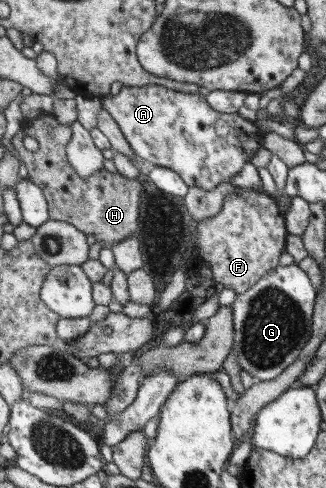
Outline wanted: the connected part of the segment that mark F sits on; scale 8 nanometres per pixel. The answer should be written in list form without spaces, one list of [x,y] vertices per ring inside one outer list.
[[[244,187],[237,188],[236,192],[225,196],[223,207],[221,211],[215,216],[209,219],[204,219],[199,223],[197,227],[197,245],[199,245],[199,251],[201,251],[201,258],[207,261],[211,266],[213,272],[213,279],[216,281],[217,285],[223,284],[225,288],[233,289],[233,291],[239,295],[240,293],[245,293],[251,286],[255,285],[256,281],[259,281],[270,269],[278,266],[279,257],[286,249],[286,223],[282,209],[277,205],[274,198],[267,194],[267,192],[255,190],[255,189],[245,189]]]

